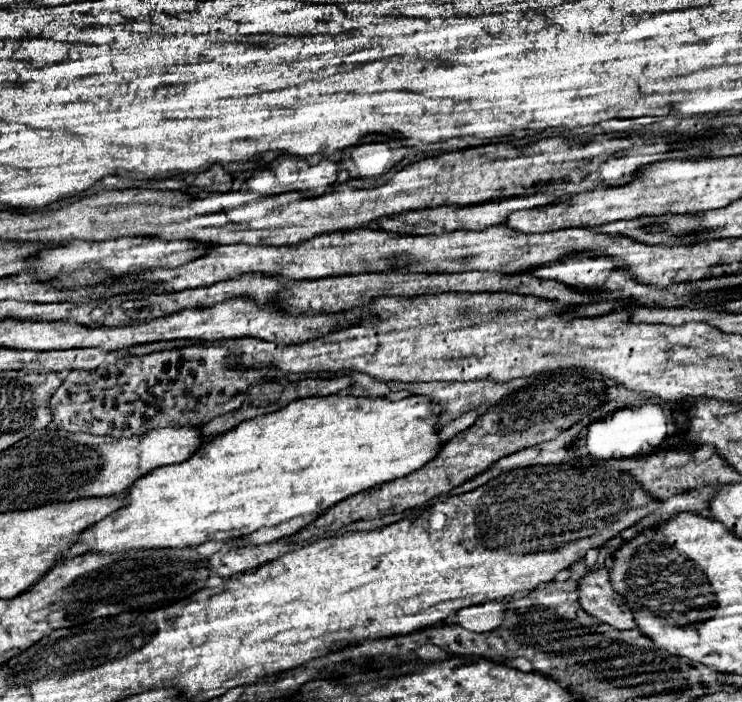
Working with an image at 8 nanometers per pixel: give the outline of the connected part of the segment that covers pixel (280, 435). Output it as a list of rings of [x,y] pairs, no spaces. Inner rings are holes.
[[[331,394],[331,396],[309,396],[305,400],[295,400],[293,404],[273,412],[273,414],[265,414],[265,416],[257,416],[253,420],[247,420],[243,424],[239,424],[237,428],[205,442],[199,452],[195,452],[189,460],[179,462],[179,464],[171,464],[171,466],[161,466],[153,472],[149,472],[147,476],[139,478],[133,488],[127,490],[127,500],[129,506],[121,508],[121,512],[113,512],[111,516],[103,518],[101,522],[97,522],[93,528],[85,530],[81,534],[81,542],[87,544],[93,552],[101,552],[101,554],[113,554],[113,552],[127,552],[127,550],[139,550],[139,548],[185,548],[185,546],[199,546],[203,542],[209,540],[231,540],[231,538],[239,538],[239,536],[247,536],[253,534],[259,528],[265,526],[275,526],[281,522],[287,522],[295,516],[303,516],[303,514],[321,514],[327,508],[335,506],[337,502],[345,500],[347,496],[359,494],[363,490],[375,488],[383,482],[391,482],[397,478],[403,478],[419,468],[423,468],[427,462],[431,462],[439,450],[443,446],[443,440],[439,438],[439,412],[435,412],[433,402],[427,396],[407,396],[403,400],[389,400],[389,398],[369,398],[369,396],[351,396],[351,394]]]

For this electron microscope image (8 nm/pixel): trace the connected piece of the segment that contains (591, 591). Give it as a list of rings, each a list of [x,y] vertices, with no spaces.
[[[605,568],[591,570],[587,576],[581,578],[579,604],[587,614],[617,630],[637,628],[633,612],[623,596],[613,590],[609,582],[609,572]]]

